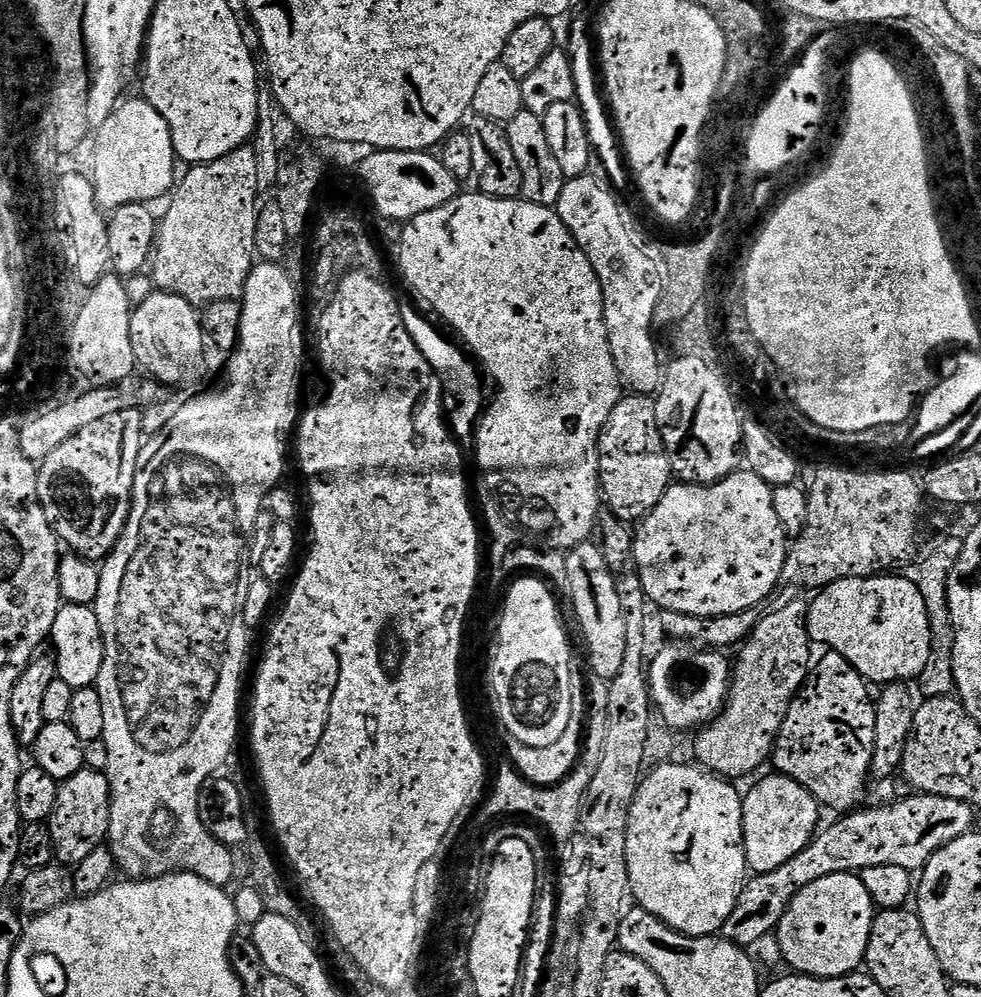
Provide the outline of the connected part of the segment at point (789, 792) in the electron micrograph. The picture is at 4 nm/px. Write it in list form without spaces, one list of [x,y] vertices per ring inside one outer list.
[[[771,774],[744,796],[744,849],[753,873],[773,872],[794,858],[812,841],[821,823],[821,805],[788,776]]]

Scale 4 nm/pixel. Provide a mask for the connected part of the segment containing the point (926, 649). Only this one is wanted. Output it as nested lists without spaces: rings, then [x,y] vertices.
[[[879,574],[870,577],[846,577],[844,580],[838,580],[833,584],[826,585],[815,593],[816,597],[811,597],[808,606],[808,636],[812,639],[813,645],[820,646],[825,644],[825,649],[842,654],[842,658],[846,658],[849,662],[859,670],[861,676],[873,685],[885,686],[893,684],[896,681],[912,682],[920,678],[927,670],[928,665],[933,659],[933,644],[931,634],[931,622],[927,614],[926,602],[923,601],[922,594],[919,593],[918,586],[914,582],[910,582],[902,574],[896,576],[886,576],[890,574]]]

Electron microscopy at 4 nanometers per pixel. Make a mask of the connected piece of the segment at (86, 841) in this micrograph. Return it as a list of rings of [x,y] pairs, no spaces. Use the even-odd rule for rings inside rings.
[[[83,767],[78,774],[61,783],[58,802],[54,802],[54,814],[46,822],[54,838],[54,854],[59,863],[75,866],[107,841],[111,805],[112,791],[103,771]]]

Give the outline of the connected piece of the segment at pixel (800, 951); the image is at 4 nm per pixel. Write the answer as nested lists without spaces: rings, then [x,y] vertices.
[[[847,872],[846,874],[830,874],[826,878],[818,878],[810,882],[788,904],[786,914],[780,920],[774,933],[774,940],[780,943],[780,952],[789,964],[793,973],[801,976],[815,976],[821,980],[845,976],[857,971],[864,964],[864,955],[870,942],[872,922],[878,915],[872,903],[871,894],[867,892],[859,875]]]

